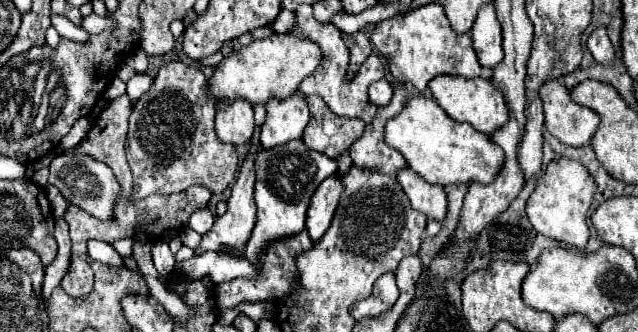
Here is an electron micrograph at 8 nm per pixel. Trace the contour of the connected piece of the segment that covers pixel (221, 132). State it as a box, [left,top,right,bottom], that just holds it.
[215,100,255,146]

